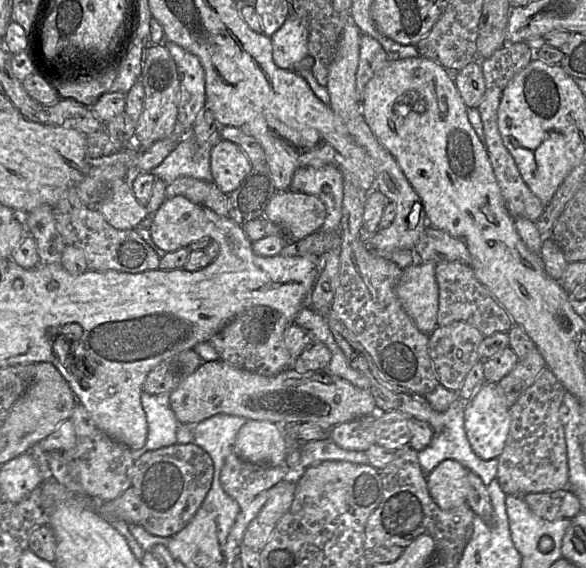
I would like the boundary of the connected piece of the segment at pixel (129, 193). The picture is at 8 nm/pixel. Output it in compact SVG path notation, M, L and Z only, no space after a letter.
M129 179L116 180L97 210L111 226L121 230L135 229L149 215L134 196Z

